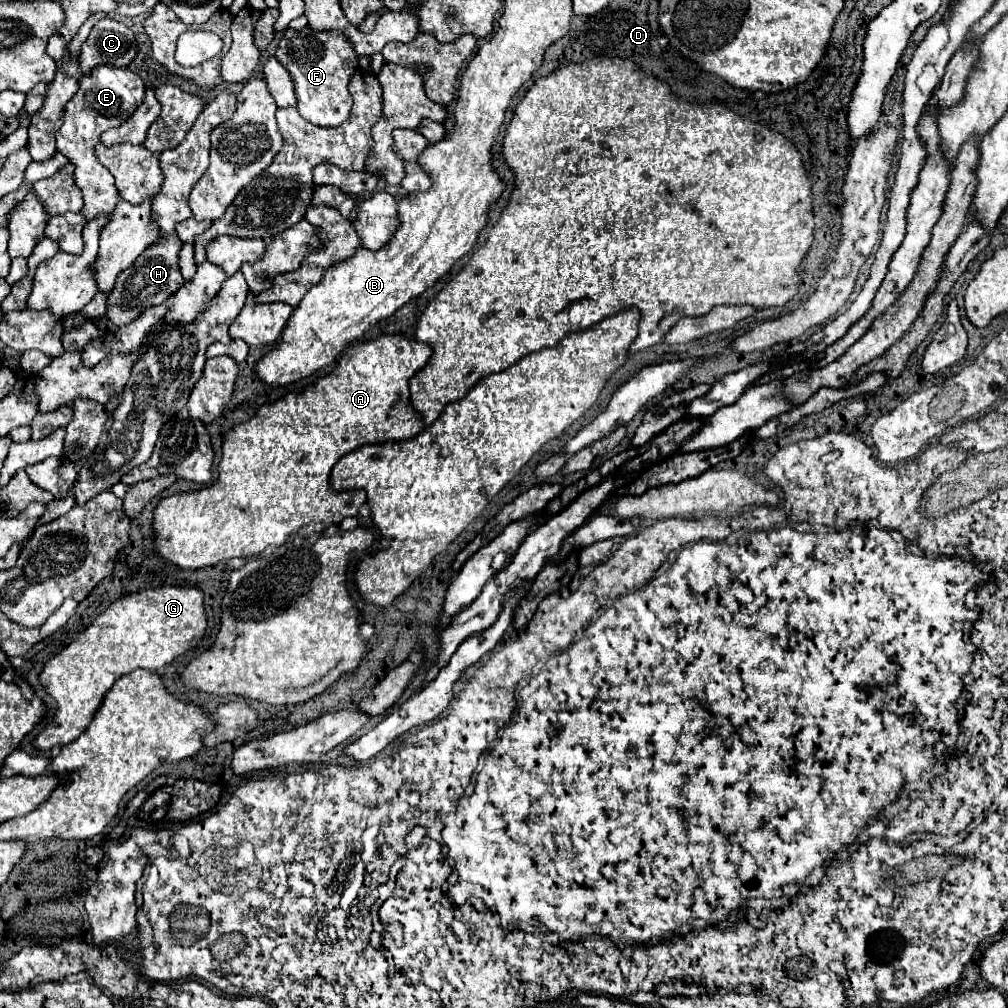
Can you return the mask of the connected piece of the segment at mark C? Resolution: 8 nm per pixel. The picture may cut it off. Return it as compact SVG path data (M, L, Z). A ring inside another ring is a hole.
M103 18L97 26L93 26L89 38L81 46L79 66L83 74L89 74L89 70L101 64L125 68L133 62L135 56L137 56L135 32L123 22Z

